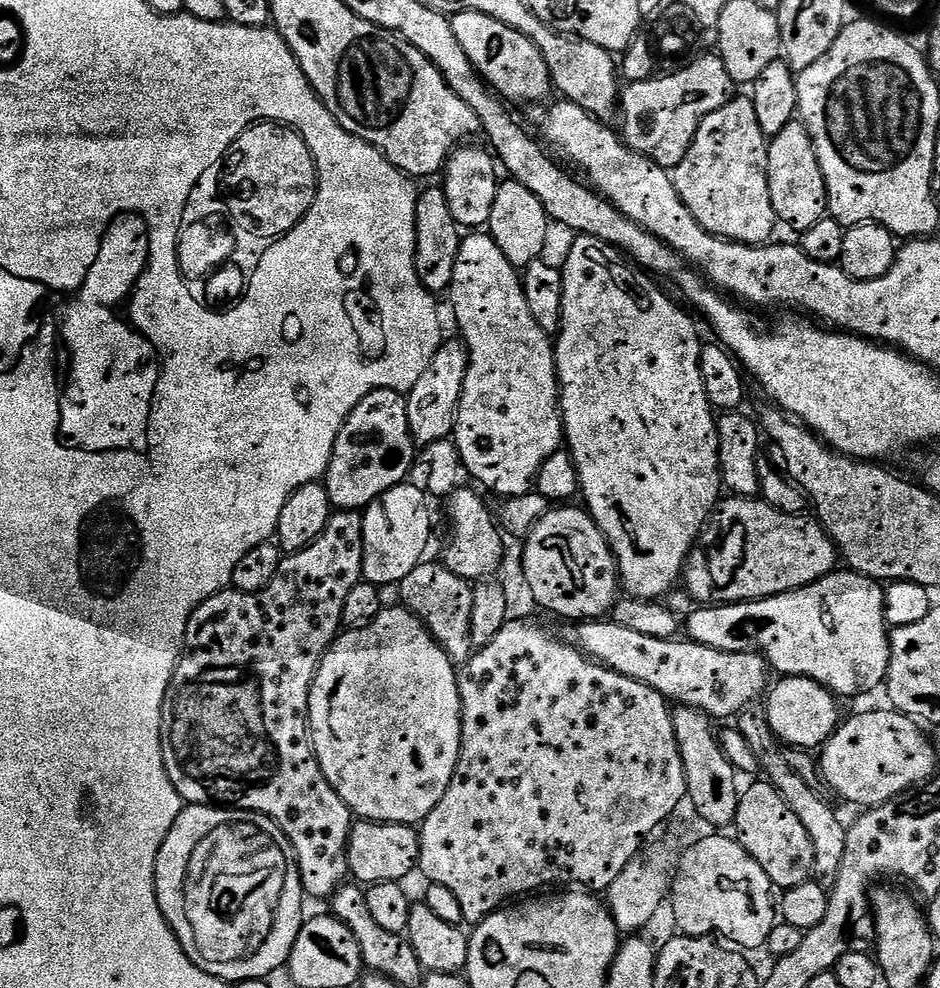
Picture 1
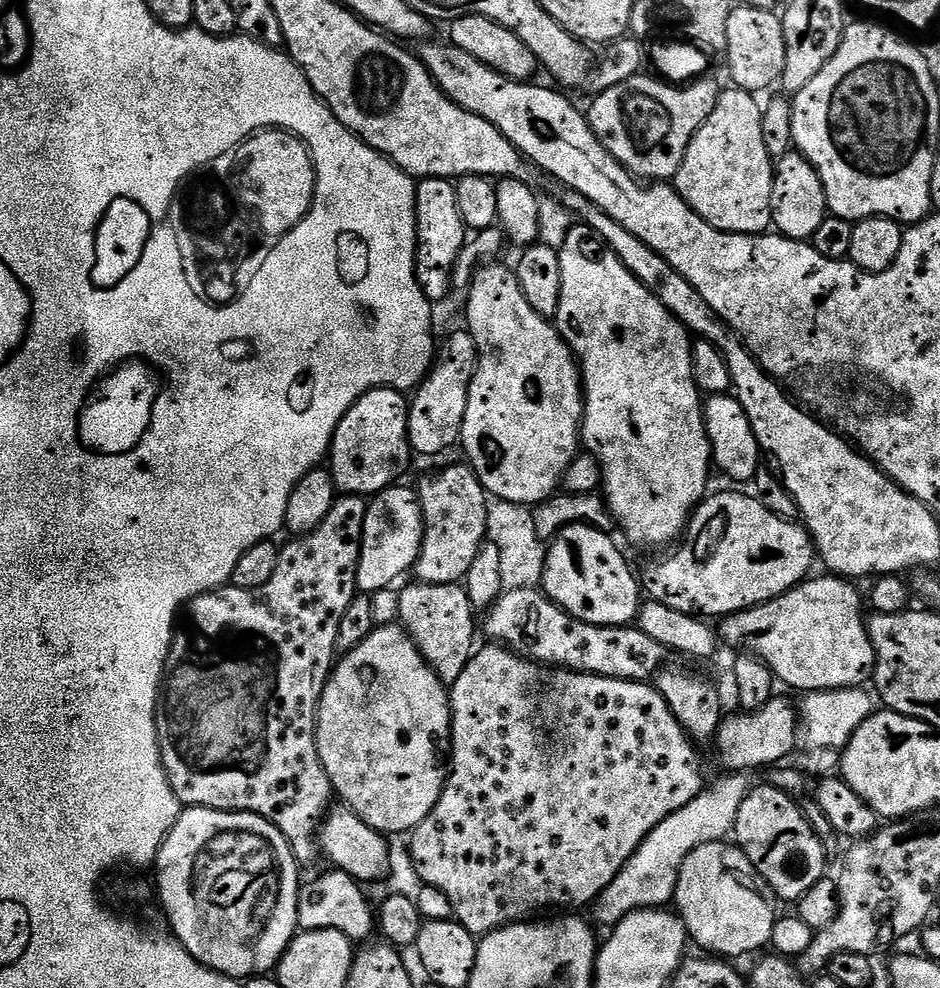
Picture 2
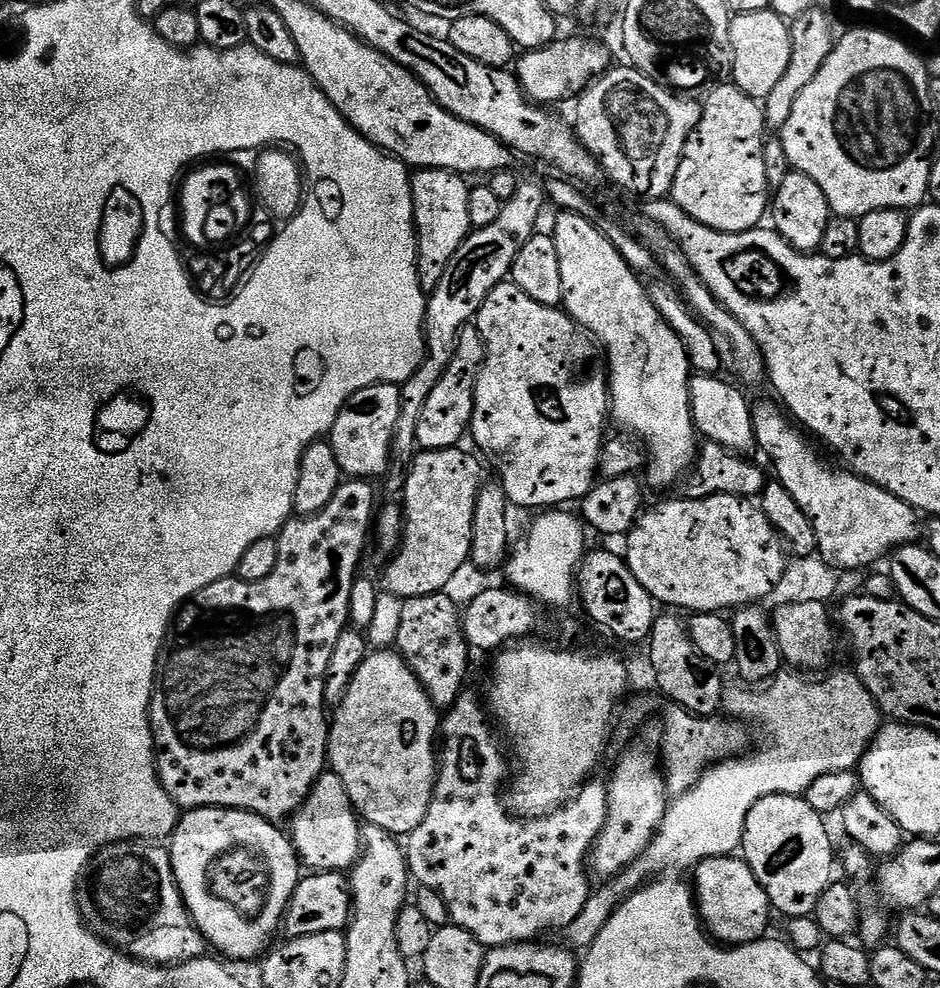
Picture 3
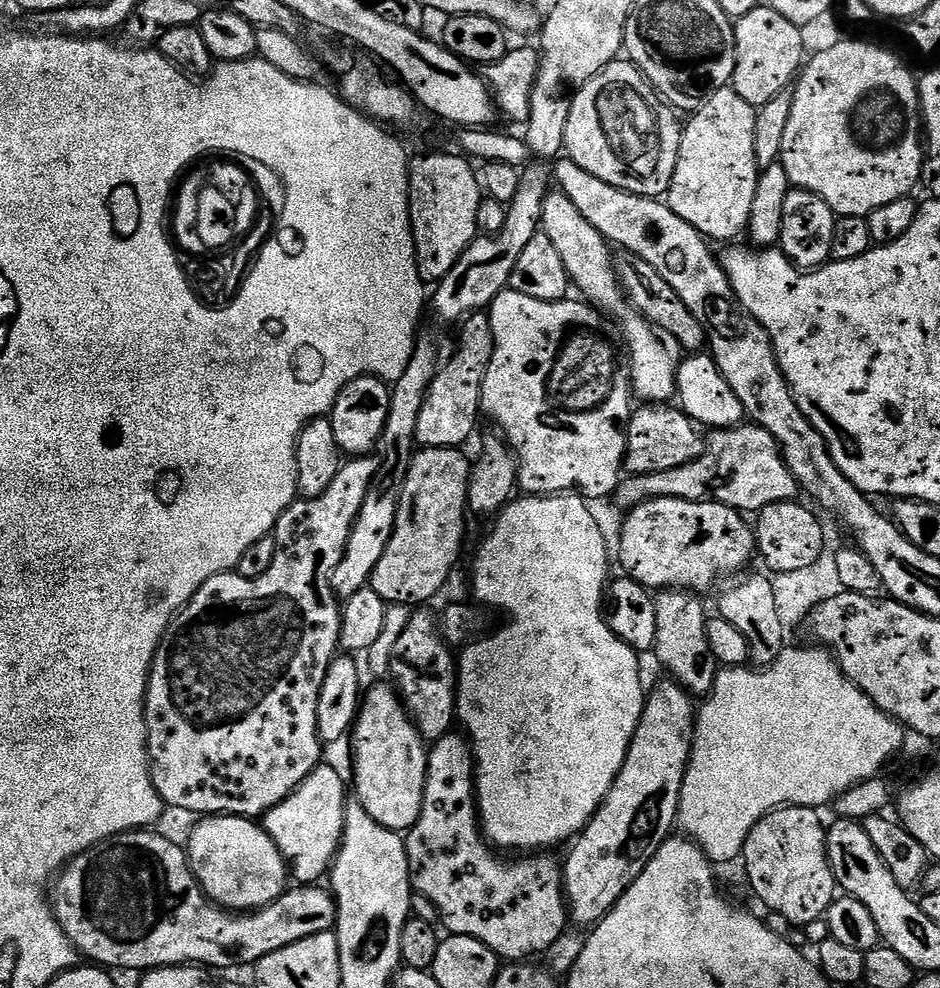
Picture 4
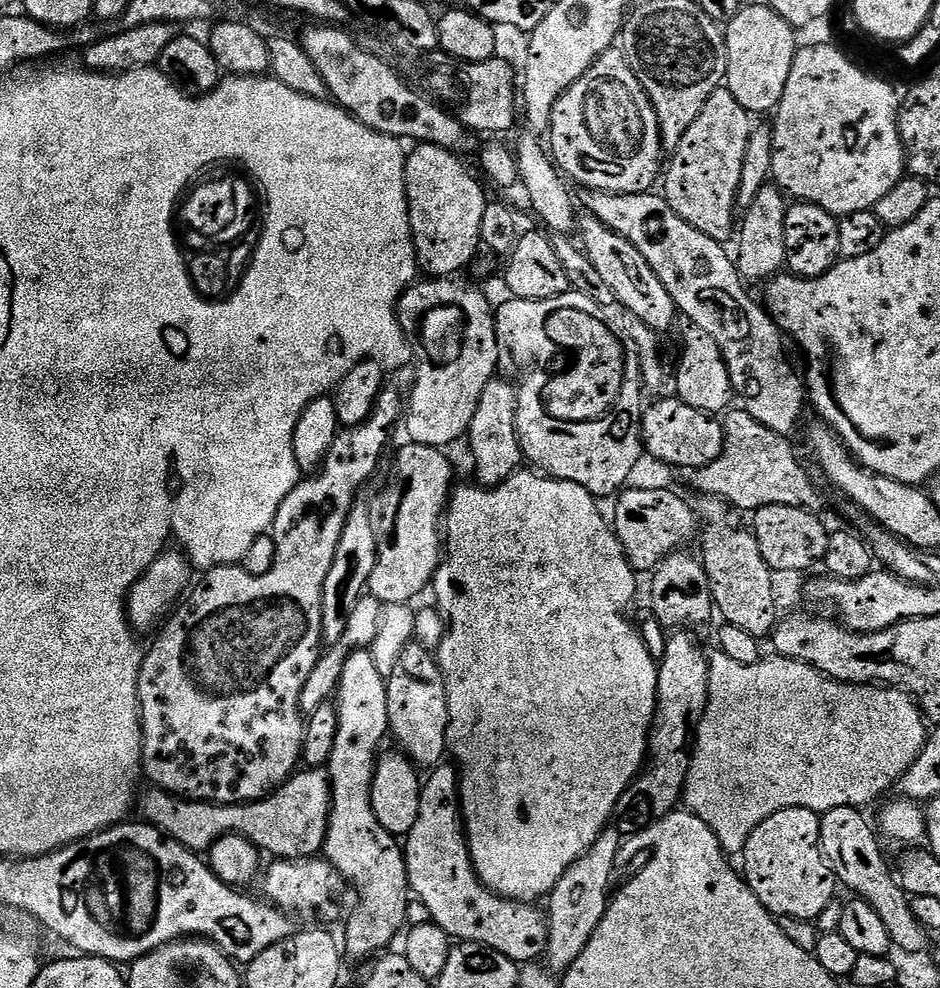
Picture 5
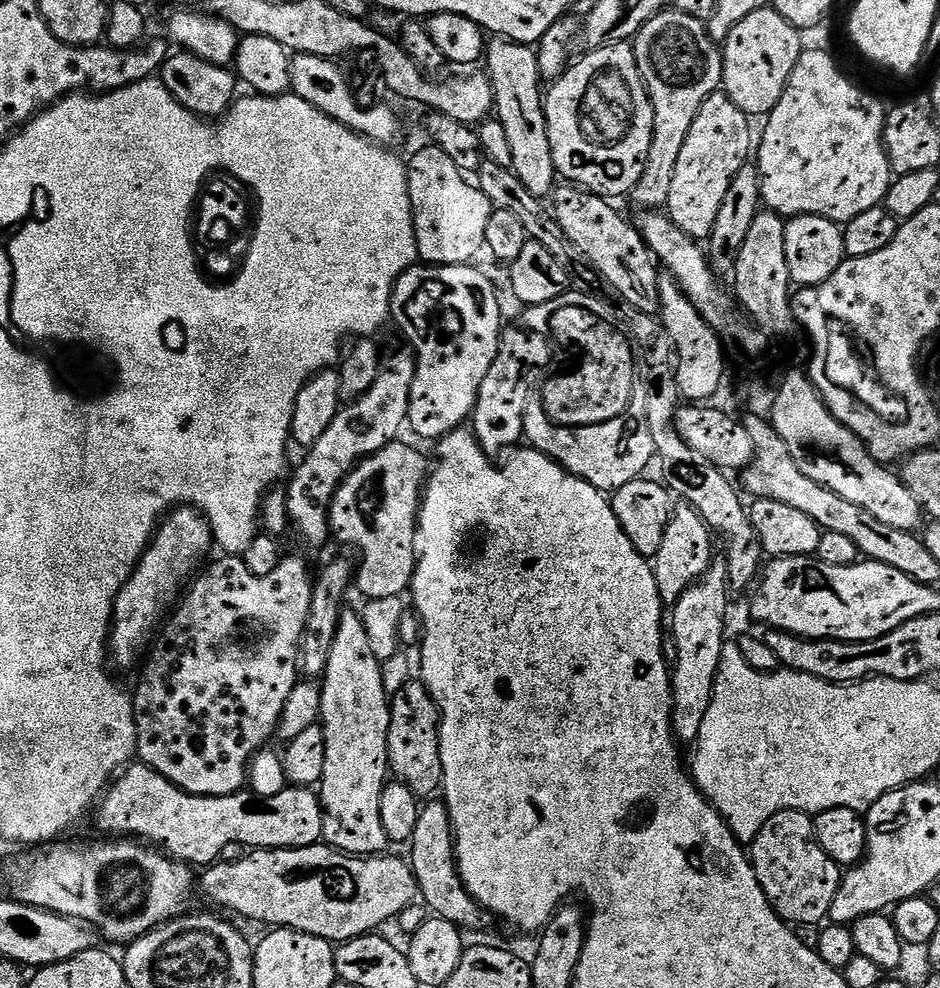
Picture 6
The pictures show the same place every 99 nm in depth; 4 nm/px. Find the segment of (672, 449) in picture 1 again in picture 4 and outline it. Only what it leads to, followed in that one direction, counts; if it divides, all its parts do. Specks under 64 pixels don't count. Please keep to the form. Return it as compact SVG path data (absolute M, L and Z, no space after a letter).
M559 190L550 191L542 202L540 228L542 233L554 242L554 247L558 250L562 264L568 272L568 279L575 290L577 288L581 292L579 295L605 317L613 321L620 320L618 332L630 357L633 393L639 399L641 396L641 401L644 402L671 401L676 396L677 365L674 360L672 364L672 356L668 353L667 346L660 341L661 333L653 328L649 320L645 320L639 312L630 307L624 289L620 287L620 280L616 276L614 252L611 252L613 249L609 241L605 240L598 230L594 230L594 226L590 226L586 218L582 218L582 213L574 207L574 202L570 202L570 198L566 198L566 194Z

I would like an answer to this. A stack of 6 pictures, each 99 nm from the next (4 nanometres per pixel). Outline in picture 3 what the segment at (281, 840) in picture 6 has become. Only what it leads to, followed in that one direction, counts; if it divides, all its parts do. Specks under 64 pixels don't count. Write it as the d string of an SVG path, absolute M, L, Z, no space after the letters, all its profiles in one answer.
M325 770L316 779L316 785L313 786L306 802L297 810L295 816L291 817L291 824L292 846L301 861L307 867L309 864L309 869L318 872L347 873L359 860L362 851L362 820L346 794L346 786L342 786L342 778L338 778L336 772Z

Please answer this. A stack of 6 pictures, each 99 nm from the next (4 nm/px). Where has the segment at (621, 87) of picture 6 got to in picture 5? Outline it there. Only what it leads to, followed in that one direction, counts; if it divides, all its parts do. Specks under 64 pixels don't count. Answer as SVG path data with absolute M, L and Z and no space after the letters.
M609 50L603 52L603 54L599 56L598 59L596 59L596 61L594 62L594 66L590 66L590 70L586 70L586 74L582 74L582 78L578 78L578 82L574 82L574 86L570 86L570 90L566 90L566 94L562 94L562 98L558 98L558 102L553 108L550 138L552 138L552 144L550 143L550 155L556 167L560 169L561 173L563 173L563 175L567 177L569 181L575 182L575 180L577 180L578 183L585 184L585 189L588 190L595 190L598 192L611 192L613 194L617 192L625 192L626 194L634 194L635 192L647 192L653 187L651 184L654 183L655 180L657 183L658 177L661 175L662 172L662 160L660 164L660 156L662 157L662 145L660 142L660 123L658 122L658 118L656 117L656 111L654 110L654 106L650 102L650 98L648 97L648 95L644 93L644 87L642 87L642 85L638 82L638 78L634 74L634 70L631 66L628 65L628 59L624 57L623 51L620 50Z

